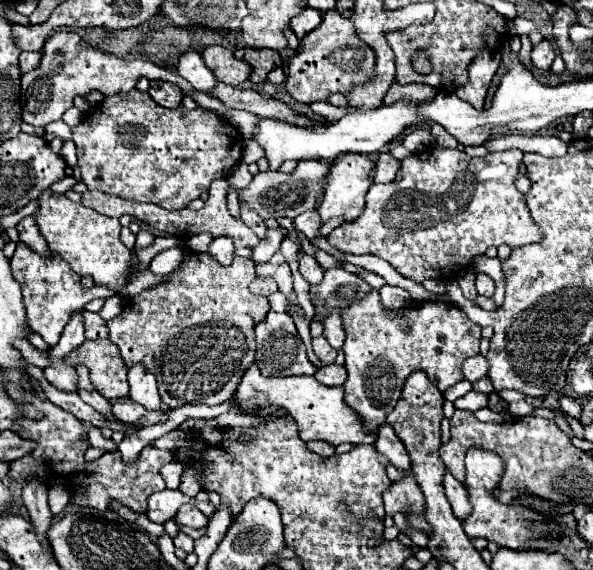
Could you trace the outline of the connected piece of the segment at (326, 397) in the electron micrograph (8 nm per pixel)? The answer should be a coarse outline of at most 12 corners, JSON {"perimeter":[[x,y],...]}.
{"perimeter":[[257,363],[231,401],[247,415],[285,409],[307,443],[375,443],[313,377],[263,377]]}

